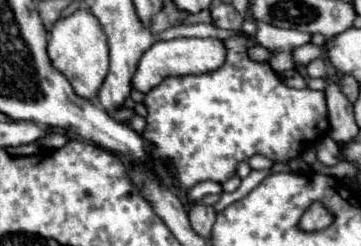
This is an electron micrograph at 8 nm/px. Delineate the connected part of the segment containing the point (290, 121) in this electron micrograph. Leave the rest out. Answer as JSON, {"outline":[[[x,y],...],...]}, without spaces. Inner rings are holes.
{"outline":[[[234,35],[234,37],[228,37],[224,41],[224,47],[226,47],[226,61],[222,67],[218,67],[216,71],[210,71],[210,73],[202,73],[202,75],[182,75],[182,77],[166,77],[158,87],[154,87],[152,91],[146,93],[144,97],[144,105],[148,109],[148,115],[146,115],[146,129],[142,133],[142,139],[150,145],[152,149],[152,157],[154,159],[160,159],[160,161],[166,161],[168,167],[172,169],[172,183],[178,185],[180,189],[190,189],[192,185],[200,183],[200,181],[216,181],[216,183],[224,183],[226,179],[230,179],[234,173],[236,173],[236,163],[238,161],[246,161],[248,157],[260,153],[264,157],[268,157],[270,161],[274,163],[288,163],[290,159],[296,159],[300,155],[300,151],[318,139],[318,135],[322,135],[322,131],[328,131],[330,129],[330,123],[328,123],[328,109],[326,109],[326,97],[322,91],[314,91],[314,89],[292,89],[288,85],[284,85],[278,77],[278,73],[266,63],[266,61],[254,61],[250,59],[248,51],[254,47],[256,43],[248,37],[248,35]]]}

